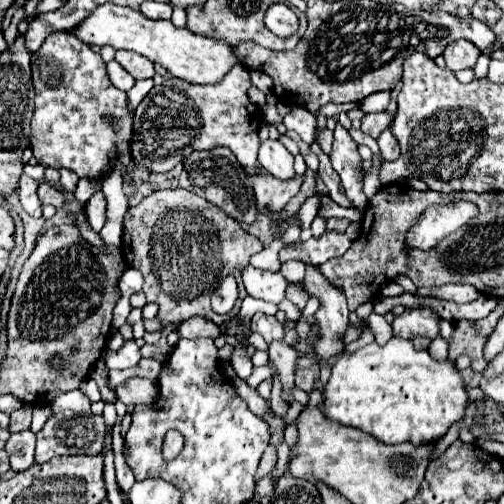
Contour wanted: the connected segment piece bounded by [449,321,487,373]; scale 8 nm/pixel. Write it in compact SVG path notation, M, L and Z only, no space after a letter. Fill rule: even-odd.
M457 321L455 335L449 343L449 359L455 361L459 355L469 355L473 371L481 373L487 367L483 359L483 345L485 345L485 339L477 337L477 333L471 327L471 321Z

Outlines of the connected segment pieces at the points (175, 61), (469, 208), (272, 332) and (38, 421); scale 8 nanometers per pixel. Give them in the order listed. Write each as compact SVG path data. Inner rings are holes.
M99 5L85 21L81 21L81 25L77 25L77 29L73 29L73 35L87 45L113 45L115 49L135 51L149 61L163 65L173 77L199 85L221 81L223 73L235 65L233 49L225 41L195 35L189 29L175 27L171 21L147 19L143 13L121 5Z
M455 201L451 205L431 205L417 223L411 225L407 233L407 245L429 251L435 249L439 241L455 233L459 227L467 225L477 217L478 208L469 201Z
M255 313L251 319L251 331L263 335L263 339L267 341L267 345L271 345L273 341L281 341L285 337L283 327L275 321L275 317L263 315L263 313Z
M47 405L35 406L30 429L36 429L36 432L38 432L52 415L53 412Z

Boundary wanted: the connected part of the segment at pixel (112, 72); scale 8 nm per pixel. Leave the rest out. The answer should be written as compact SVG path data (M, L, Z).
M117 61L107 63L107 75L113 81L113 85L117 89L121 89L121 91L129 91L133 87L133 83L135 83L135 79Z

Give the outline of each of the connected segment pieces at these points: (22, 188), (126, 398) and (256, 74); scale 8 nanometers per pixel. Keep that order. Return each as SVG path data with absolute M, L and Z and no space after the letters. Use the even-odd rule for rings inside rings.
M23 175L19 181L19 199L23 209L31 215L31 217L41 217L41 201L37 197L37 183L35 179Z
M129 379L115 387L115 393L125 405L149 405L157 397L157 383L151 379Z
M251 71L251 83L253 83L257 89L261 89L263 93L271 93L271 91L273 91L273 81L271 81L271 77L269 77L267 73L263 73L263 71Z

